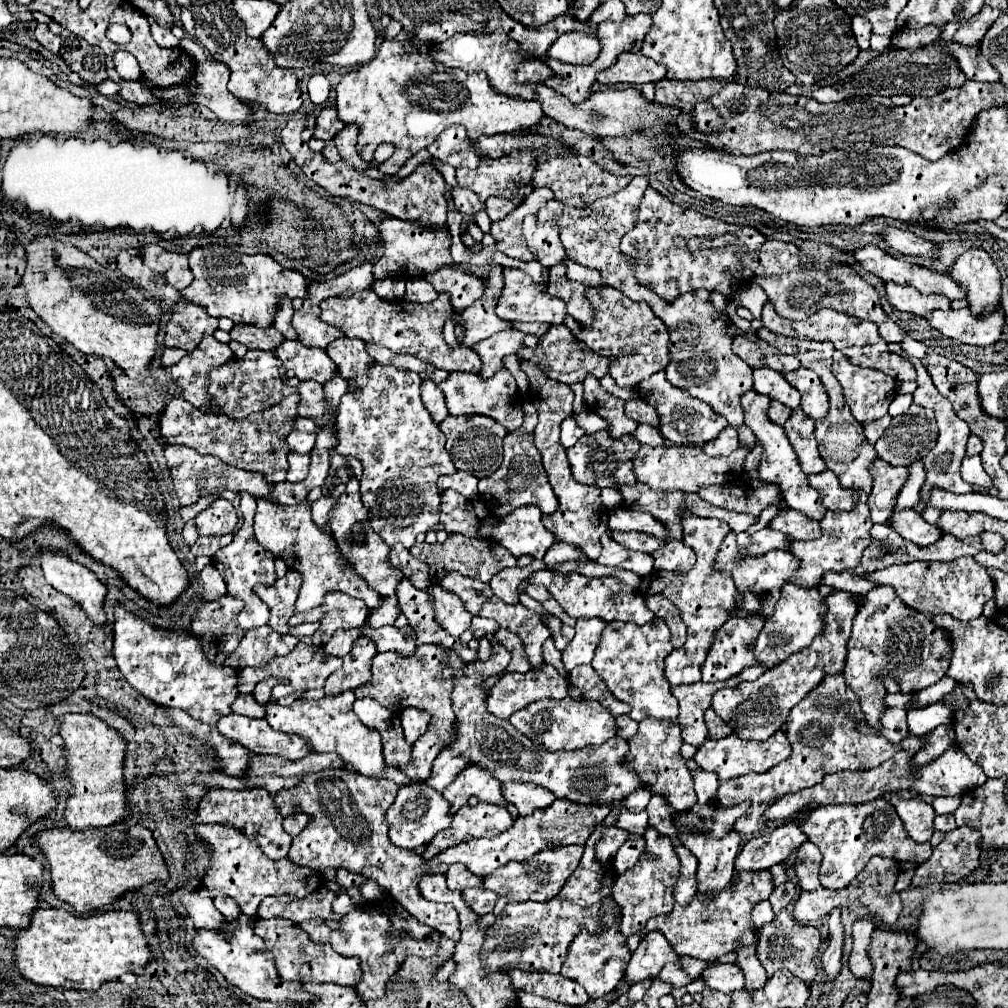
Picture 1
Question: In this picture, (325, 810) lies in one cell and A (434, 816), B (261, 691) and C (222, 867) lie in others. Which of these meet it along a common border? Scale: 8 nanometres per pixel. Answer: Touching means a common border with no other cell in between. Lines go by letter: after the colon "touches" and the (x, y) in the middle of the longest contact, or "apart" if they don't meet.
A: touches (388, 826)
B: apart
C: touches (303, 866)

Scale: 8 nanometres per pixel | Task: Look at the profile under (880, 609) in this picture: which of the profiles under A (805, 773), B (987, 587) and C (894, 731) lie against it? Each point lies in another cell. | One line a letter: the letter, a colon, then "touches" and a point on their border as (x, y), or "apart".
A: touches (855, 694)
B: touches (903, 600)
C: touches (878, 720)

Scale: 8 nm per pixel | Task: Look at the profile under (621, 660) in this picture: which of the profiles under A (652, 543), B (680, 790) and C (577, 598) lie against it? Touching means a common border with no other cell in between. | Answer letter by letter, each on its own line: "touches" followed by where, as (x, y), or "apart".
A: apart
B: touches (658, 719)
C: touches (632, 621)

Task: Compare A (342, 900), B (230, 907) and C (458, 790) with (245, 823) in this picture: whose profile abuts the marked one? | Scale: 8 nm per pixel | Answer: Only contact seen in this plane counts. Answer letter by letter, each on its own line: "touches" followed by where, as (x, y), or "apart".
A: apart
B: apart
C: apart

